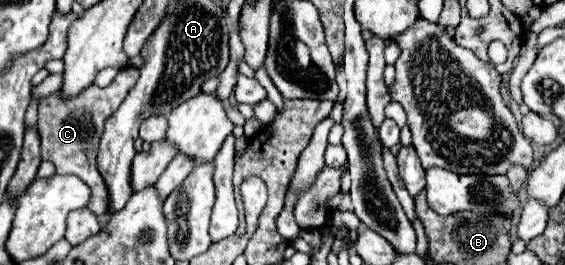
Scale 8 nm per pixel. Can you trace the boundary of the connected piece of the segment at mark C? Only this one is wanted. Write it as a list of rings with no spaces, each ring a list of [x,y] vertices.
[[[127,65],[117,73],[113,83],[103,89],[97,85],[89,85],[87,89],[83,89],[79,95],[75,95],[71,99],[63,99],[61,93],[57,91],[39,103],[37,127],[39,127],[39,135],[41,135],[41,157],[55,165],[57,175],[77,175],[83,183],[89,185],[91,199],[87,203],[87,209],[91,209],[99,219],[107,217],[109,195],[107,195],[105,183],[101,181],[101,175],[95,167],[97,145],[99,145],[99,139],[103,133],[105,119],[117,111],[121,101],[127,97],[129,89],[137,83],[137,73],[139,73],[139,69]]]

